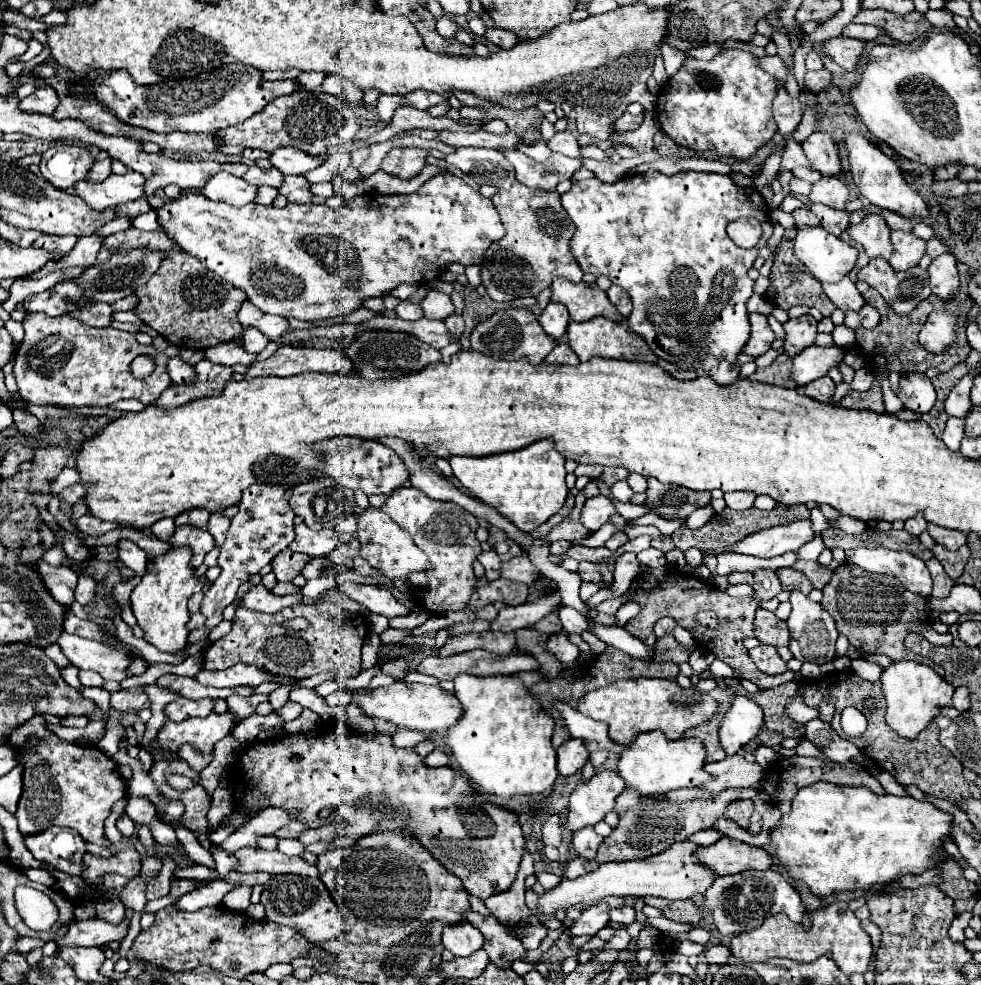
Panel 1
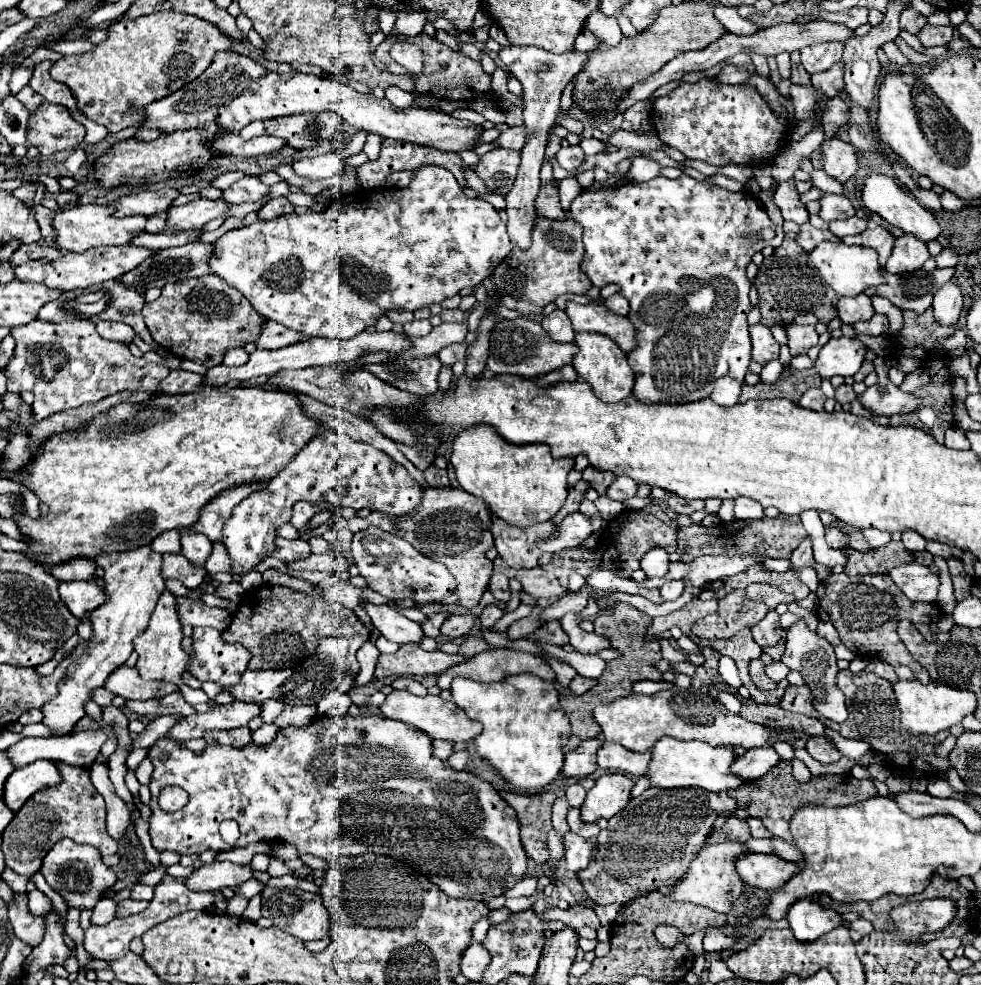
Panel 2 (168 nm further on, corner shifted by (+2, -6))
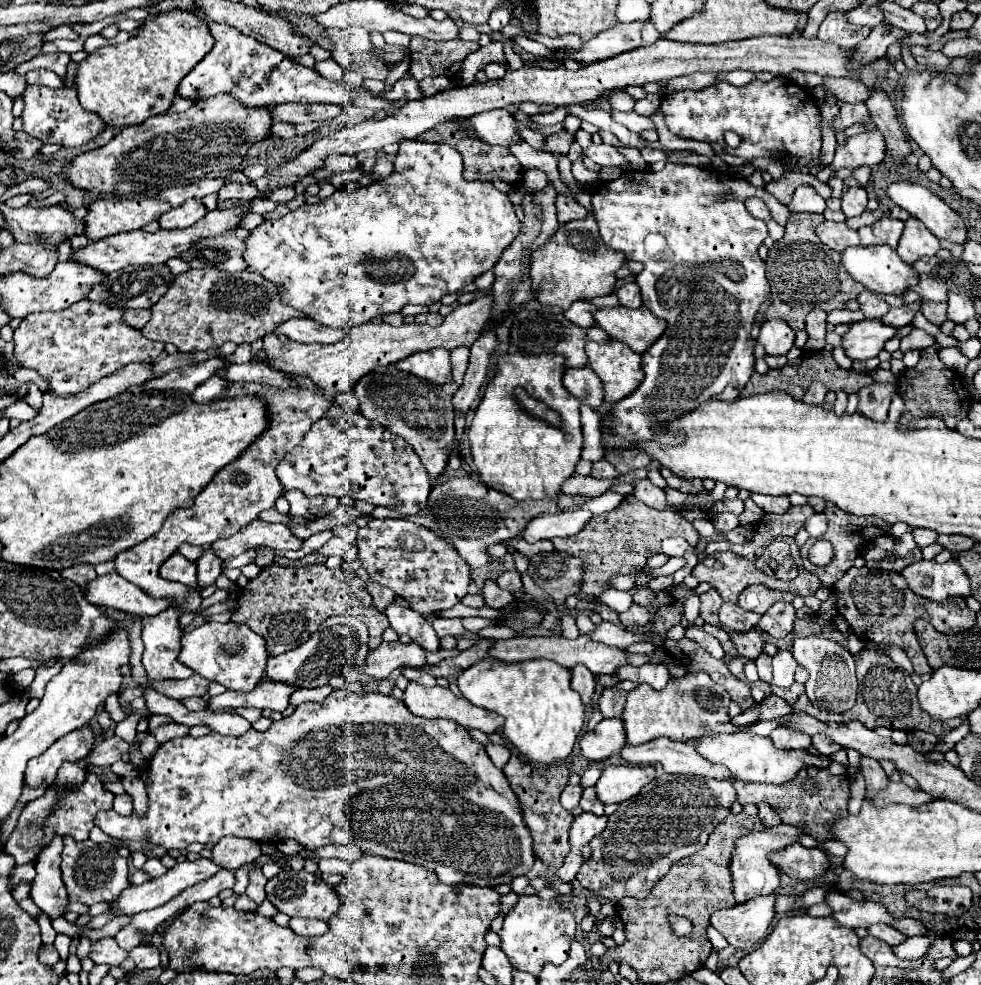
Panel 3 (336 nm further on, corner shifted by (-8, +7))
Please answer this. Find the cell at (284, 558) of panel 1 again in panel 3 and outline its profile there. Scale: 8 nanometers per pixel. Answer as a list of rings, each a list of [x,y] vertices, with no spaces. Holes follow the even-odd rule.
[[[332,536],[332,542],[328,542],[326,546],[322,546],[318,552],[324,554],[324,556],[340,556],[342,558],[342,554],[346,552],[346,544],[342,542],[340,536]]]

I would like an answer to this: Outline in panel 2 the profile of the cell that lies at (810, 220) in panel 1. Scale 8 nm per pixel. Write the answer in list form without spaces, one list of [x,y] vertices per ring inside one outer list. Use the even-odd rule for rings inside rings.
[[[806,223],[800,227],[796,241],[804,247],[804,251],[812,251],[816,245],[820,245],[820,241],[840,241],[840,239],[836,235],[832,235],[830,231],[820,231],[820,229],[812,227],[810,223]]]

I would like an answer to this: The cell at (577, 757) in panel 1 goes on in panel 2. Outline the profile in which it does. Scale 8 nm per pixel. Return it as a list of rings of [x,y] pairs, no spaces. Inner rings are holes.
[[[586,739],[574,751],[566,753],[562,775],[576,777],[576,779],[584,779],[584,777],[592,775],[598,769],[596,751],[600,749],[600,745],[602,745],[600,739]]]

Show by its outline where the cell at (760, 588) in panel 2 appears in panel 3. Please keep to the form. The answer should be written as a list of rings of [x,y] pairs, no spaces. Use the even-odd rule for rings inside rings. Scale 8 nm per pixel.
[[[754,584],[754,586],[742,590],[742,594],[738,598],[738,604],[744,610],[752,610],[752,612],[764,614],[778,600],[792,602],[794,594],[792,592],[782,592],[782,590],[772,590],[772,588],[764,586],[764,584]]]

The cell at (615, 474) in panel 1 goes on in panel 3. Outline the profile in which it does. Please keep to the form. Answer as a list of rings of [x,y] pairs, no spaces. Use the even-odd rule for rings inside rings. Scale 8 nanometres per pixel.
[[[648,478],[634,480],[632,486],[634,486],[634,496],[638,500],[642,500],[644,504],[648,504],[650,508],[662,510],[666,506],[666,494],[664,494],[664,490],[658,488],[658,486],[654,486]]]

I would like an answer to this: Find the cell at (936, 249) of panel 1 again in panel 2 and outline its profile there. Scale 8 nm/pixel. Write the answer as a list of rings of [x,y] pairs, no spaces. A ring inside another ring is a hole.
[[[944,249],[942,255],[936,257],[936,261],[938,261],[938,267],[956,267],[956,265],[960,265],[960,257],[954,249]]]

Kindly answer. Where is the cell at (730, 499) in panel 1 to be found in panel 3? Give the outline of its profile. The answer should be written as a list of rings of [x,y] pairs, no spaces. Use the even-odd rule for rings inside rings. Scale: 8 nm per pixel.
[[[750,494],[750,498],[768,514],[784,514],[790,508],[788,498],[774,498],[766,494]]]

